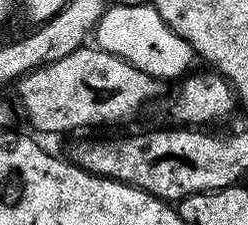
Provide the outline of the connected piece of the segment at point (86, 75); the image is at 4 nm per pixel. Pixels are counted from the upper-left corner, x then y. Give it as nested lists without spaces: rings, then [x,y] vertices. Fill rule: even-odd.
[[[83,46],[68,54],[68,58],[60,58],[20,77],[16,81],[17,107],[20,112],[22,107],[27,122],[38,132],[74,132],[77,128],[90,128],[93,124],[118,124],[121,120],[132,119],[149,100],[161,94],[162,86],[161,79],[141,72],[124,58],[106,53],[97,46]]]

